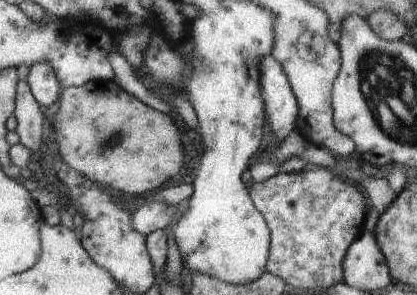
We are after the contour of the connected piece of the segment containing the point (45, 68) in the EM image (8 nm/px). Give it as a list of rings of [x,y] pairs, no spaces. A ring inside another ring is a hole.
[[[47,63],[32,65],[25,81],[42,107],[52,106],[54,102],[59,101],[62,88],[53,69]]]

